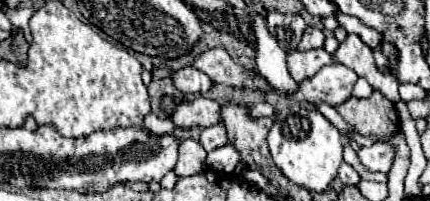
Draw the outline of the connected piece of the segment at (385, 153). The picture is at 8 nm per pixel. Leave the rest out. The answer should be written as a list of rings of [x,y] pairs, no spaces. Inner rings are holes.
[[[374,143],[372,147],[362,147],[358,151],[360,161],[364,163],[364,167],[368,171],[382,171],[388,173],[394,165],[394,157],[396,157],[396,149],[392,147],[392,143]]]

